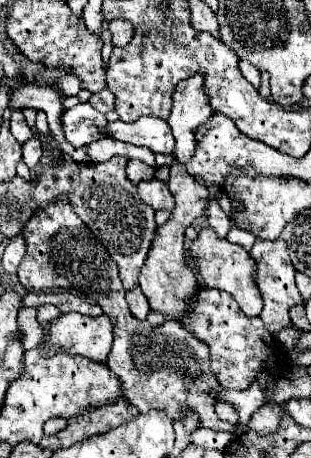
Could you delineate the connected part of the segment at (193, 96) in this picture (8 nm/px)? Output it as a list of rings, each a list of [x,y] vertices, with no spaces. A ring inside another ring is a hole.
[[[196,74],[188,80],[182,80],[176,86],[172,114],[168,118],[176,141],[172,153],[176,162],[183,165],[190,162],[198,146],[193,130],[202,126],[202,122],[208,122],[208,118],[212,118],[212,108],[202,90],[202,76]]]

